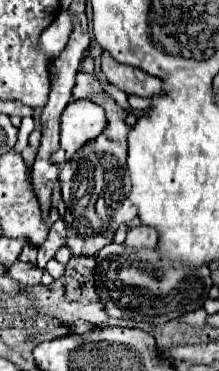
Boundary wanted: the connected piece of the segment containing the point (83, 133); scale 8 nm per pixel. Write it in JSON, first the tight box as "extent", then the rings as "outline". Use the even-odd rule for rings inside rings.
{"extent":[51,99,105,165],"outline":[[[89,99],[71,101],[61,115],[61,141],[51,161],[55,165],[69,161],[79,147],[103,133],[105,125],[105,111],[99,105]]]}

